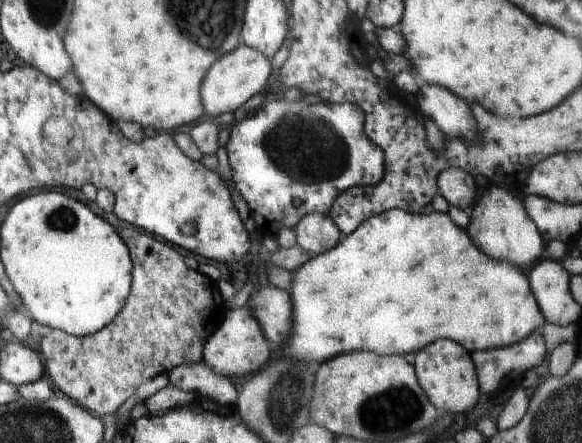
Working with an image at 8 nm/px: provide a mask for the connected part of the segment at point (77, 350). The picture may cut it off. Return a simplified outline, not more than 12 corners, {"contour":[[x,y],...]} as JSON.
{"contour":[[131,226],[135,288],[95,335],[41,340],[53,388],[100,417],[201,362],[228,313]]}

